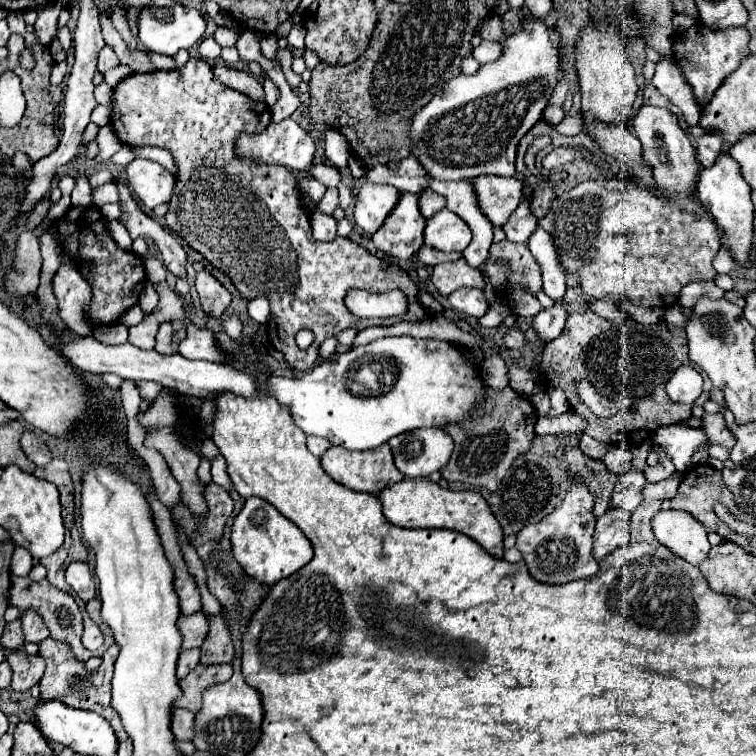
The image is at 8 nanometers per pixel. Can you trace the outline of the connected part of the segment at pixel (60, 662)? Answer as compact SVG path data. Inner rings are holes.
M45 639L43 643L39 643L39 655L47 661L47 669L43 673L43 679L39 681L39 691L41 691L41 699L43 701L61 701L69 707L75 707L75 709L89 709L89 711L95 711L99 713L101 717L105 717L117 739L119 741L125 741L127 739L127 733L121 725L121 719L117 715L117 711L111 707L111 677L113 677L113 663L117 661L119 657L119 645L115 643L113 647L107 649L107 653L103 655L103 663L97 671L97 675L89 675L85 671L85 665L79 663L73 655L71 655L71 647L67 643L61 643L61 641L55 641L55 639Z

